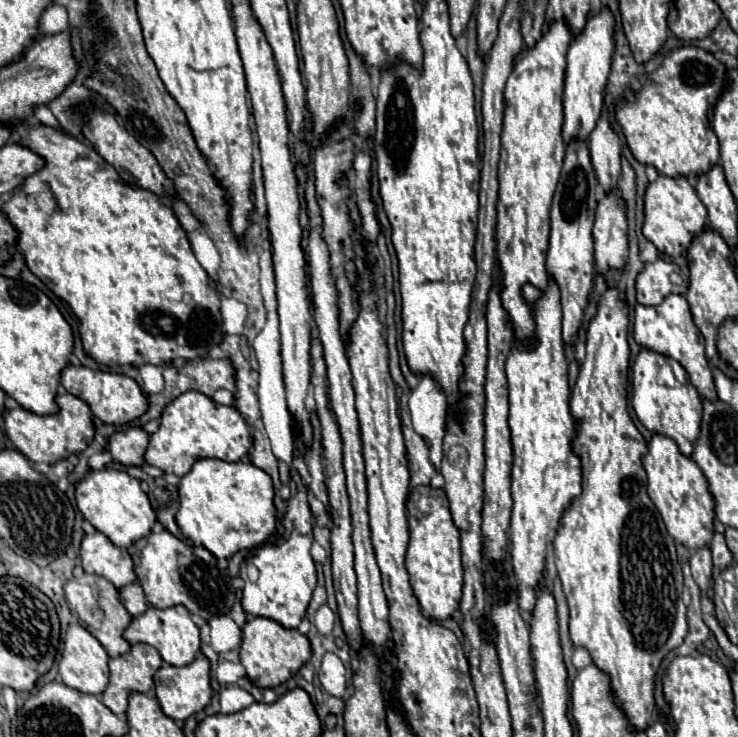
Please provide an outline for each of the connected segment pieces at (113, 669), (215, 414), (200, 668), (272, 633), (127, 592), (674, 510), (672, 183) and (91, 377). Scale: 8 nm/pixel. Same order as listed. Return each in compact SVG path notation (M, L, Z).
M142 643L130 645L130 651L124 655L108 659L110 681L102 693L102 703L118 717L126 713L128 695L132 691L148 693L154 689L152 675L162 665L160 653Z
M190 391L174 399L160 415L160 427L150 435L150 443L144 453L144 461L162 469L164 473L174 473L178 477L186 475L194 461L204 457L216 457L222 461L240 461L250 447L250 429L242 415L228 405L218 405L210 397Z
M198 655L190 665L182 665L182 667L164 663L160 669L160 681L156 681L156 699L162 707L162 711L174 721L184 721L190 715L202 711L212 699L210 661L204 655Z
M254 617L242 629L242 647L240 647L240 663L246 669L246 677L256 683L256 687L276 687L286 683L298 673L298 669L310 659L310 641L306 635L298 633L298 629L284 629L280 623Z
M130 583L130 585L124 585L118 589L120 593L120 601L122 605L126 607L126 611L130 615L138 615L138 613L144 613L148 603L146 603L146 597L144 597L144 591L138 583Z
M654 433L648 441L648 451L642 457L642 467L648 475L648 495L660 511L668 533L676 541L684 543L690 551L706 545L714 533L714 499L706 489L706 477L702 477L698 465L690 457L682 455L678 445L670 437Z
M660 175L656 181L648 183L644 191L644 225L642 233L646 239L650 239L660 253L666 255L682 255L688 245L690 237L698 233L706 225L706 207L698 199L694 187L688 183L686 177L666 177Z
M66 365L62 369L62 377L60 377L60 385L76 395L78 399L86 401L90 411L94 413L94 417L98 417L104 423L110 425L126 425L132 419L140 417L146 411L146 397L140 389L140 385L130 379L128 375L120 375L120 373L104 373L98 369L88 369L88 367L74 367L74 365Z

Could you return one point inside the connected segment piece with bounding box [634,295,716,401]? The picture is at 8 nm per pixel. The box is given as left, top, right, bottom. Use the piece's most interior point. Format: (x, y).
(668, 328)

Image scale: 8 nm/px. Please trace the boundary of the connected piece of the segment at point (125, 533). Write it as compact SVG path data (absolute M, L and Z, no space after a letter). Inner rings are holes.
M102 469L88 471L82 481L76 483L76 505L84 519L88 519L100 533L104 533L114 545L130 547L138 537L146 537L156 523L156 513L150 507L140 483L124 471Z

